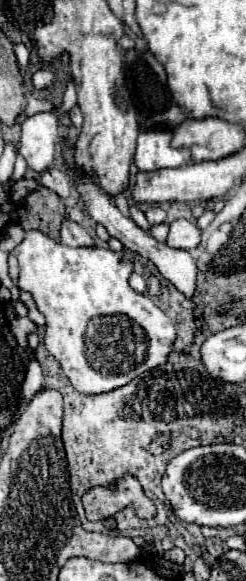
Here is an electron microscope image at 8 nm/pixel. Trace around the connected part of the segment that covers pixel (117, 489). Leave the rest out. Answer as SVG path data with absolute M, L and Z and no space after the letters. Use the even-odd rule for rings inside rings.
M130 474L118 478L114 482L114 488L112 486L88 488L86 494L82 496L82 504L88 520L104 520L130 504L140 518L152 518L156 514L154 502L144 496L140 482Z

